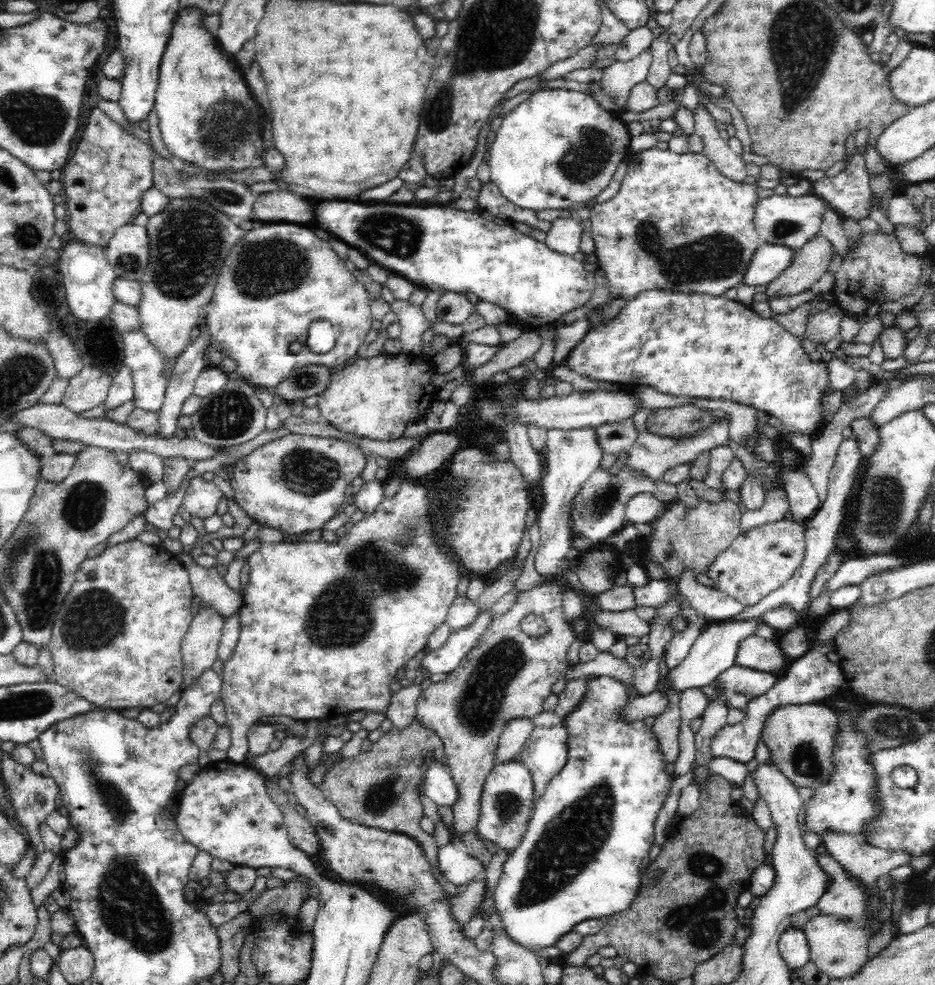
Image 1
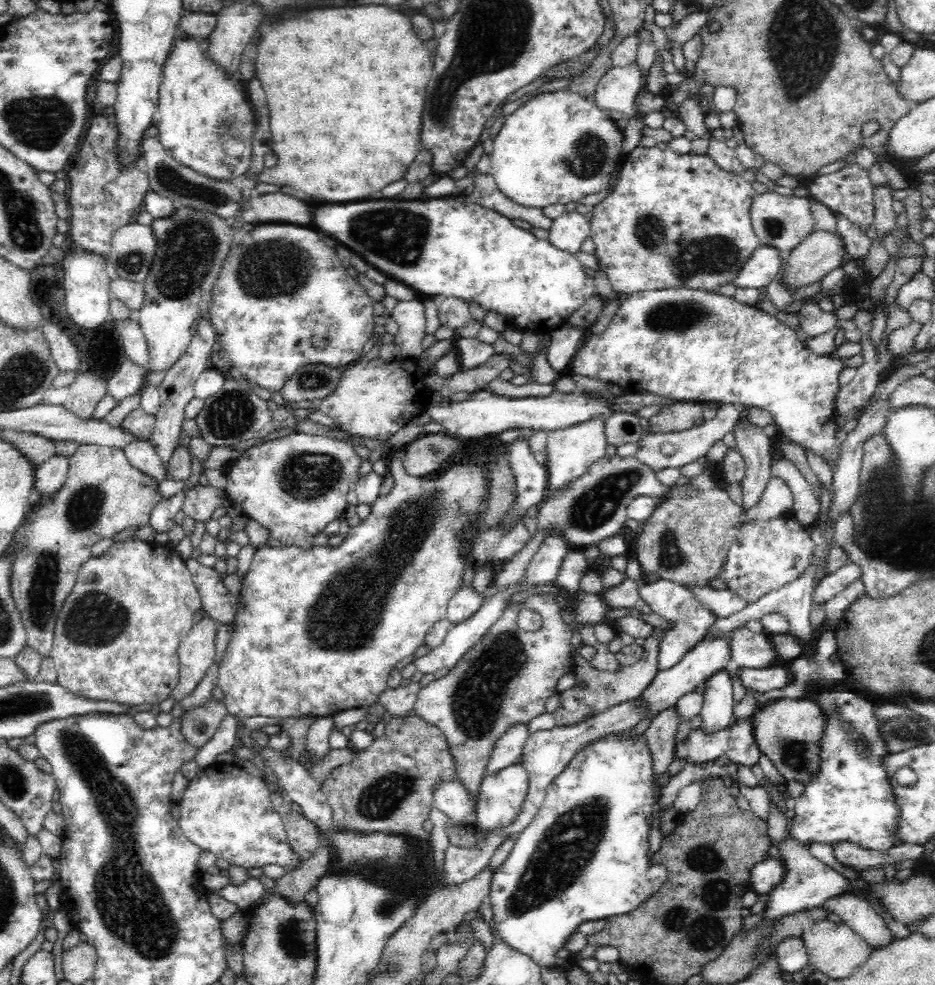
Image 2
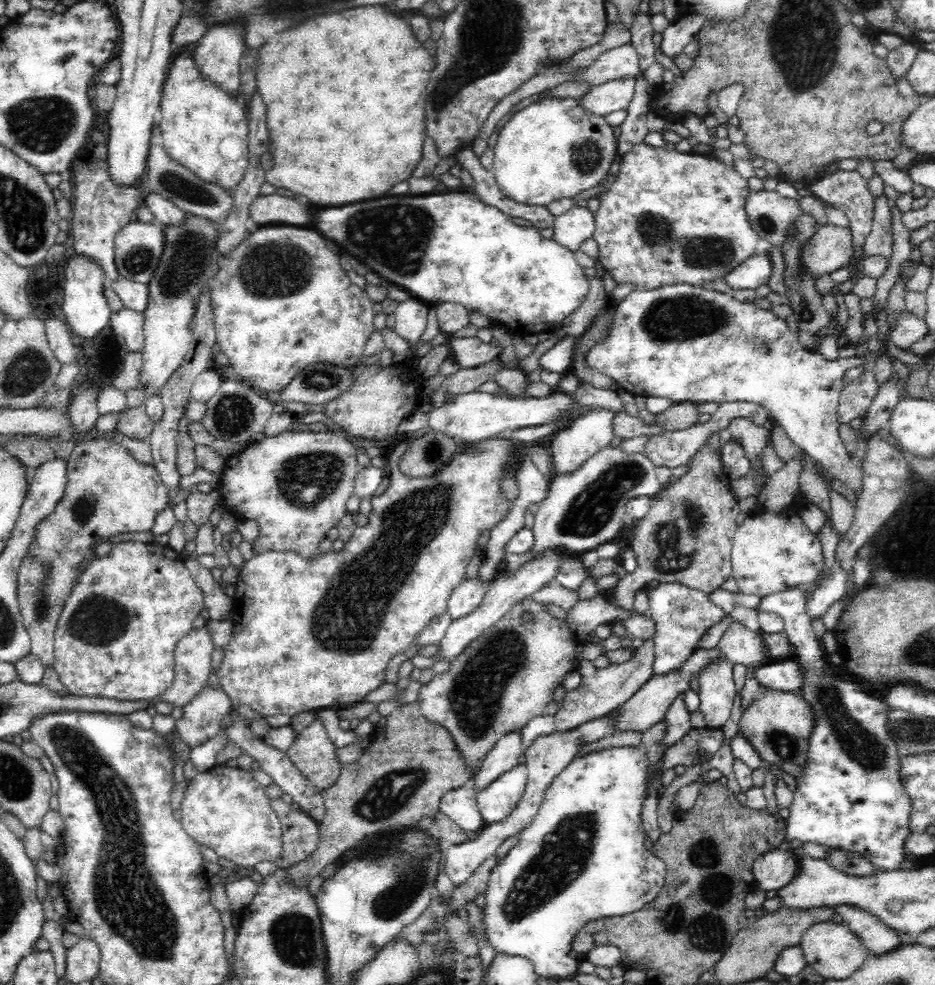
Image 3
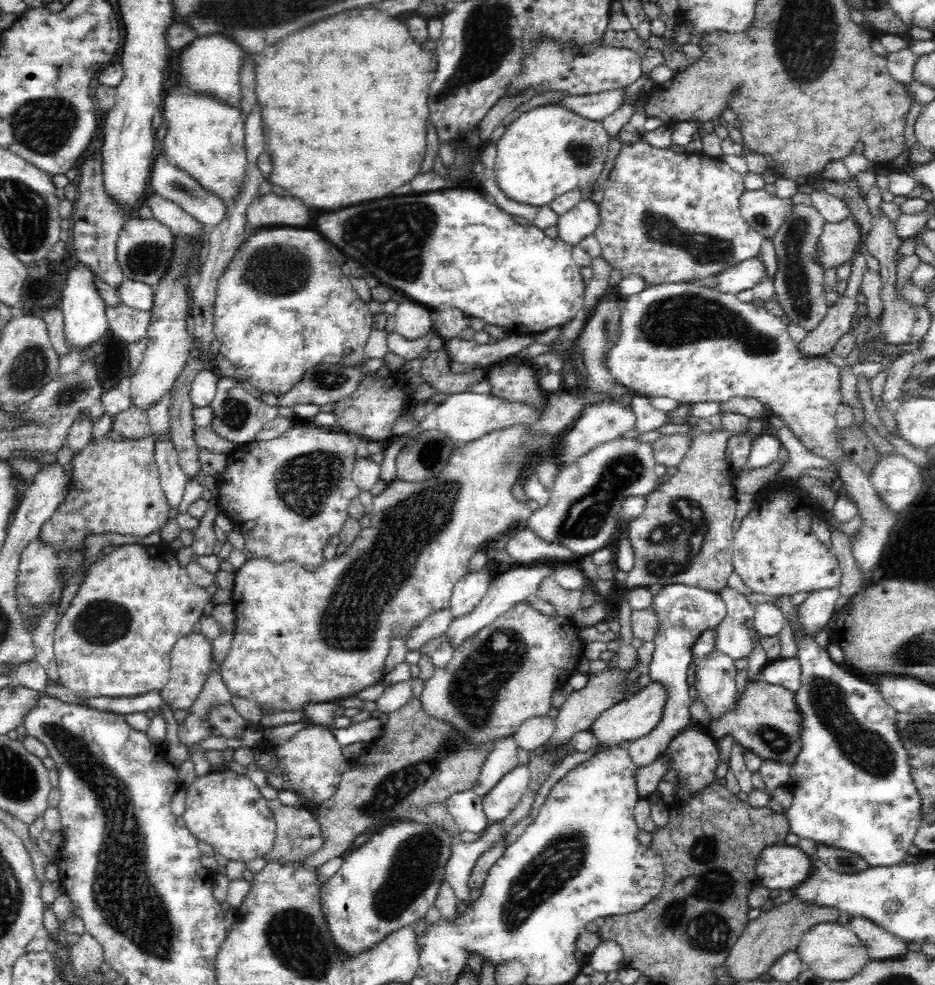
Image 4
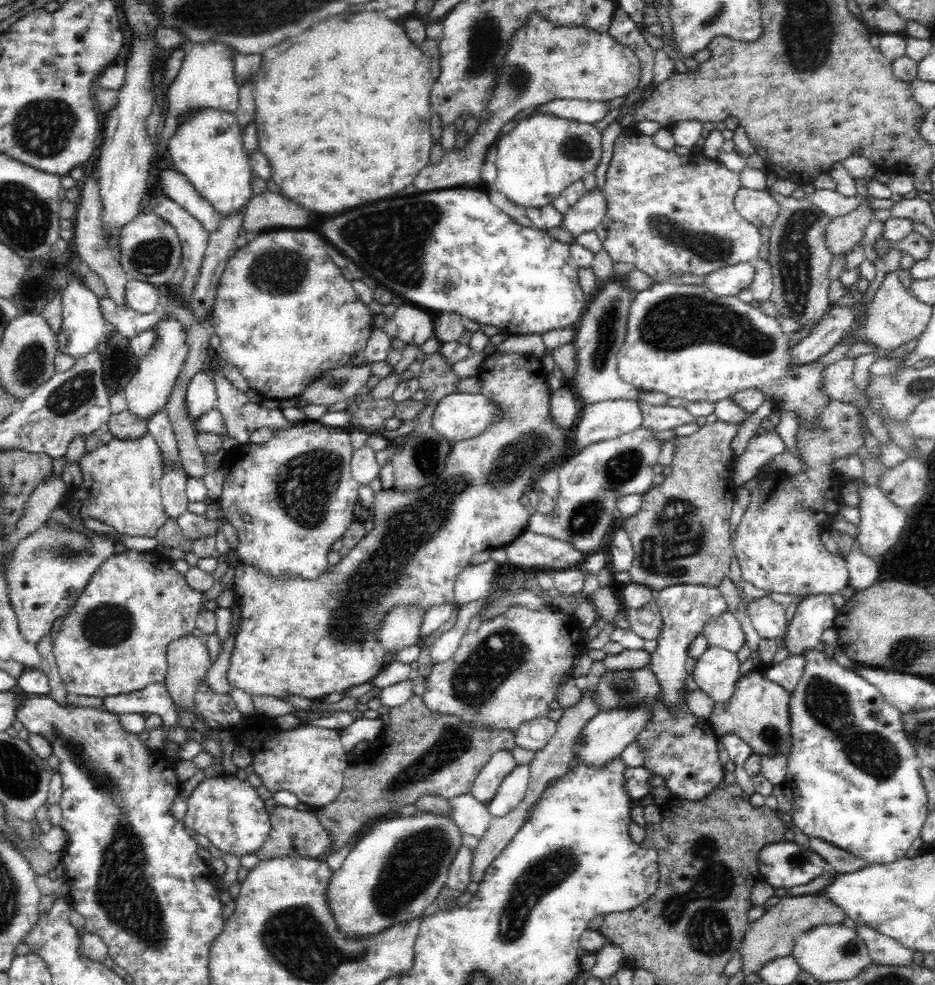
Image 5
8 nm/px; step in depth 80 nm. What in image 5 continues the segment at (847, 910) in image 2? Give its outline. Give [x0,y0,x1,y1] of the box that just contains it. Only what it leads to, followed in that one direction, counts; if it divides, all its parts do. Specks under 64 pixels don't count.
[855,923,912,967]

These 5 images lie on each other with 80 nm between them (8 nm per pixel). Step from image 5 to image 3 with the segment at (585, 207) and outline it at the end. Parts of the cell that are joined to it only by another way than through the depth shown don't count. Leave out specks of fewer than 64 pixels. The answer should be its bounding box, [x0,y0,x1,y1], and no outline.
[552,206,594,253]

